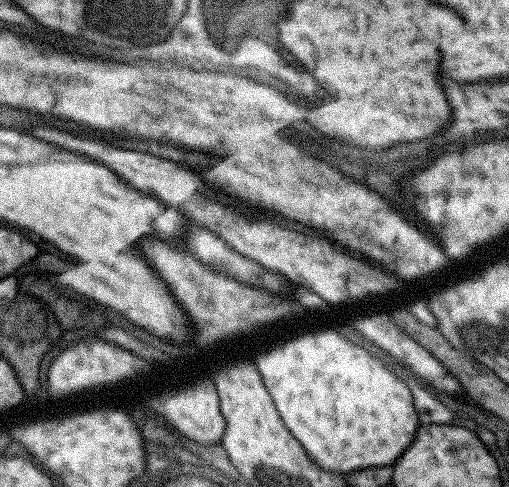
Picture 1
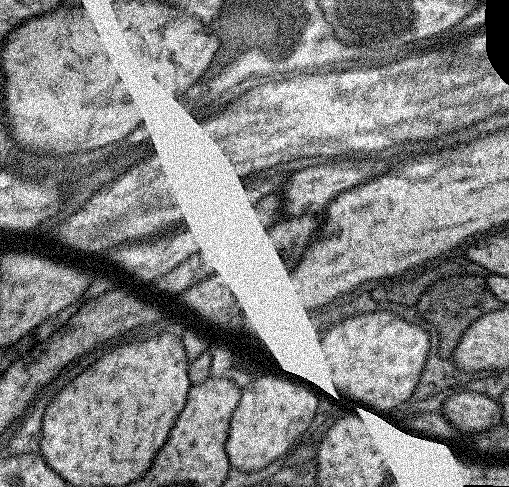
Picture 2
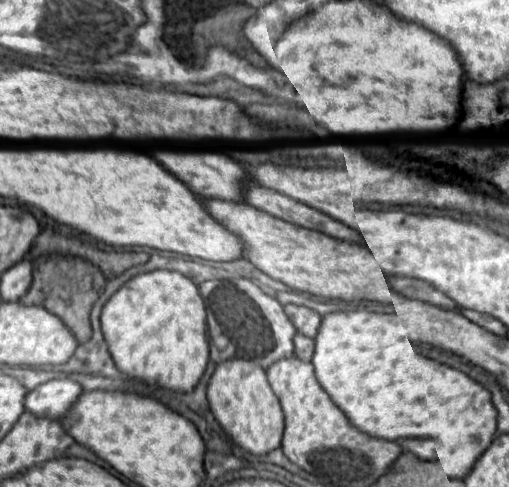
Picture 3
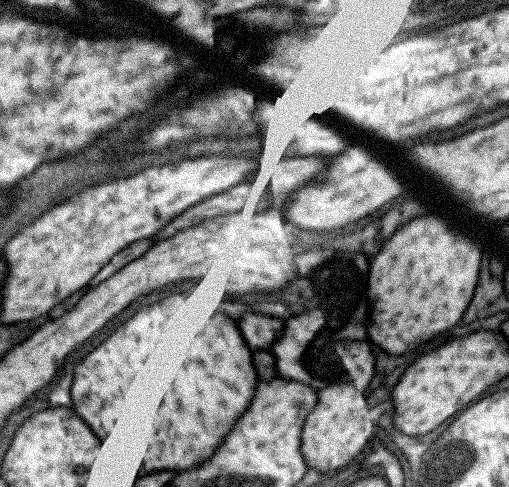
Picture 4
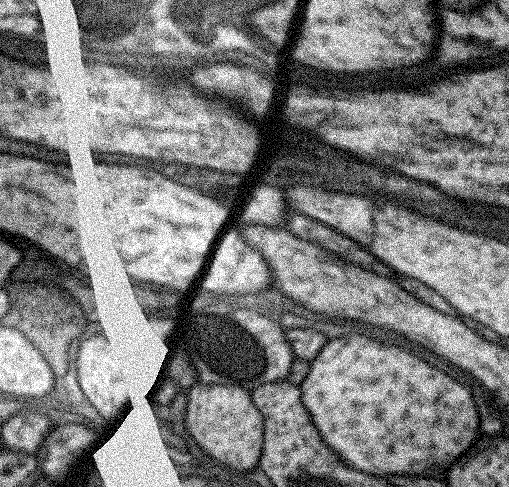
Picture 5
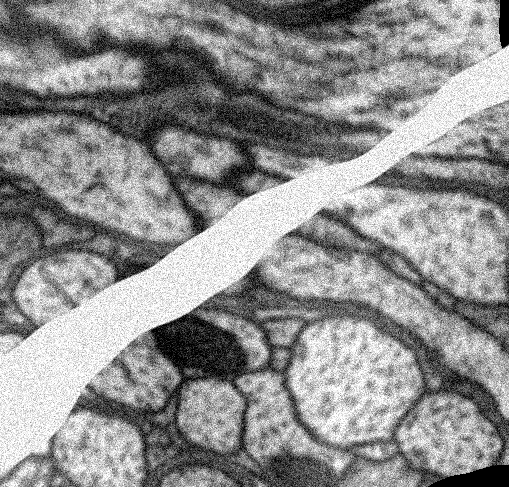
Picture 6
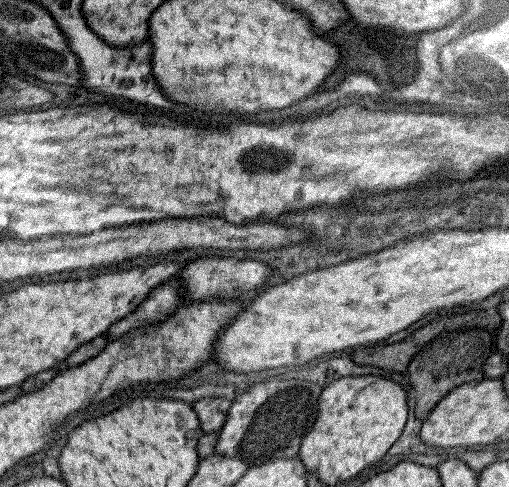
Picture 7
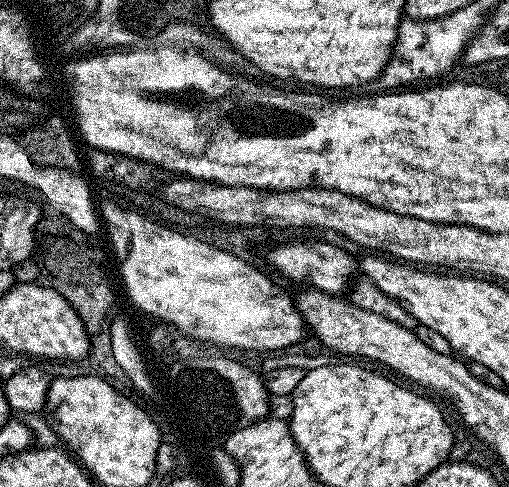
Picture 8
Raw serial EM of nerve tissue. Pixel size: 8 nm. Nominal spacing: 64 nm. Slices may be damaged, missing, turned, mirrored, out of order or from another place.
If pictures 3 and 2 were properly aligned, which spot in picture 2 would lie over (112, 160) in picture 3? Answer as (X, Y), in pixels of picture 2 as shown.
(379, 194)

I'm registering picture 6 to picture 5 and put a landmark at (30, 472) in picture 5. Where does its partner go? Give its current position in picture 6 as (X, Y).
(47, 474)

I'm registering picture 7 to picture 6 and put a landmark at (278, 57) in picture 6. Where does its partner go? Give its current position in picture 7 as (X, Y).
(206, 166)

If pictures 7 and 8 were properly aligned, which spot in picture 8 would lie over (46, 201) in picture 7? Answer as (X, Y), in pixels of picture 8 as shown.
(476, 197)

